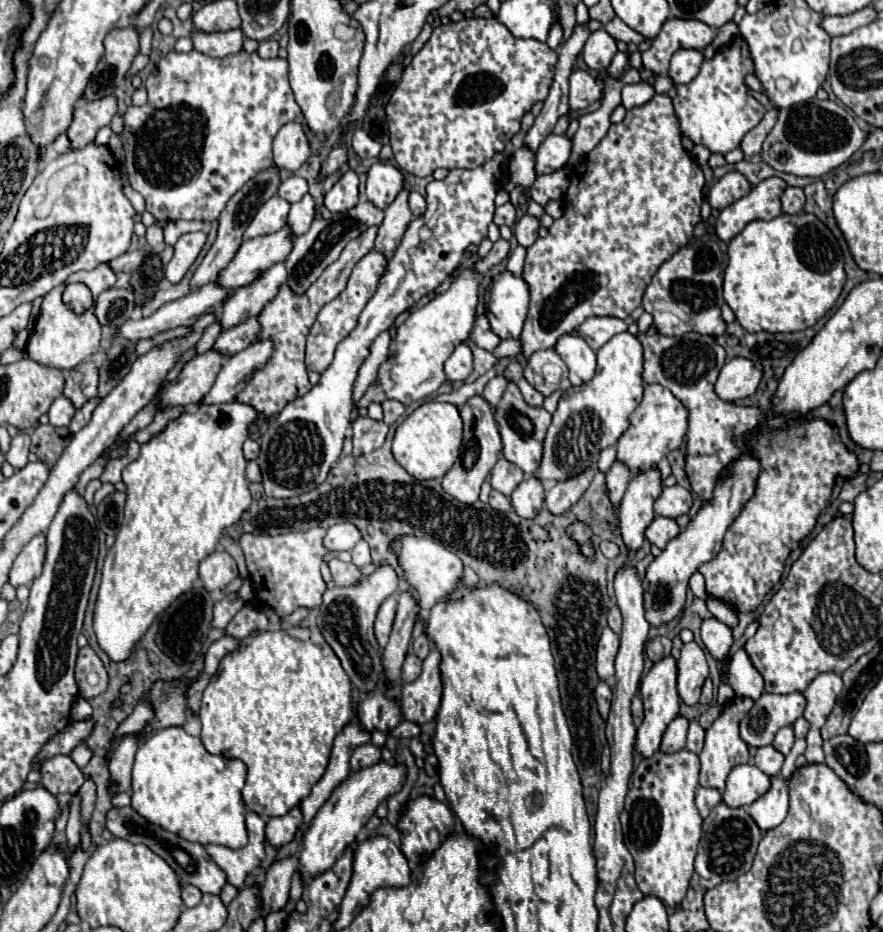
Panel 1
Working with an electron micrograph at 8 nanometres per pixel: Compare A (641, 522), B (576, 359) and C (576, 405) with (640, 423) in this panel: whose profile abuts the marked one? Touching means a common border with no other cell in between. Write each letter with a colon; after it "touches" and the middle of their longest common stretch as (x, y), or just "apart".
A: touches (645, 470)
B: apart
C: touches (631, 413)

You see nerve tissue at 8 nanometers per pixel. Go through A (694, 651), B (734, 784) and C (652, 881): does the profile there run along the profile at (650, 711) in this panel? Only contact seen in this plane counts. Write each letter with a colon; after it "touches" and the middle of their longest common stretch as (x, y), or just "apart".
A: touches (677, 680)
B: apart
C: touches (651, 754)

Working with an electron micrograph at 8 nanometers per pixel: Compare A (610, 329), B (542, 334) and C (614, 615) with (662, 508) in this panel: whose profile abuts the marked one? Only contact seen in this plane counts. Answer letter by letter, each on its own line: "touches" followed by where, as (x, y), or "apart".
A: apart
B: apart
C: apart

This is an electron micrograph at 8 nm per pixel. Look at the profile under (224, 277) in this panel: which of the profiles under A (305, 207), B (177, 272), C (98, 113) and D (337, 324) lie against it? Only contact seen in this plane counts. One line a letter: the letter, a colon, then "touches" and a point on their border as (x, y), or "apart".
A: touches (288, 234)
B: apart
C: apart
D: apart

